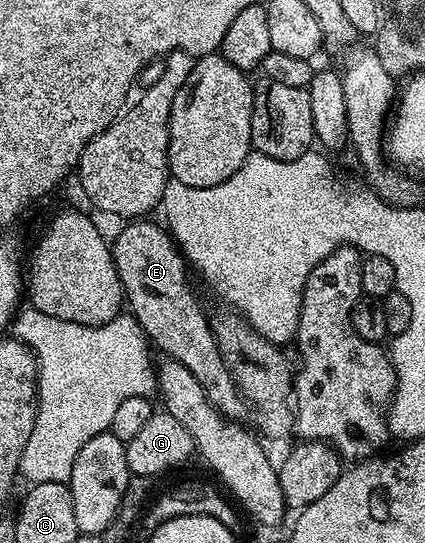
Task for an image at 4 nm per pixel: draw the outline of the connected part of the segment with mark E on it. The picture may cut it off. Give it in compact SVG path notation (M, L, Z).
M149 218L134 219L111 240L113 261L128 311L140 322L150 345L158 353L183 362L183 366L199 378L207 398L220 412L230 418L241 418L247 409L246 401L223 362L209 325L209 316L201 309L189 285L191 272L187 261L172 235L160 223L152 224L151 221Z

